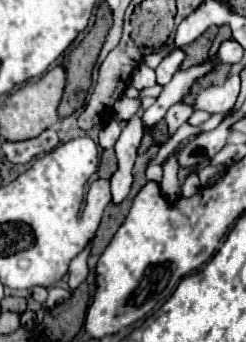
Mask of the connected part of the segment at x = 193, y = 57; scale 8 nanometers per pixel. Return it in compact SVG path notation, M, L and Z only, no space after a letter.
M217 27L207 29L195 43L183 47L183 51L185 51L185 61L181 63L181 69L189 69L189 67L193 67L193 65L199 65L199 63L207 61L207 51L209 51L209 47L211 47L211 41L213 41L215 33L217 33L215 29L217 29Z

